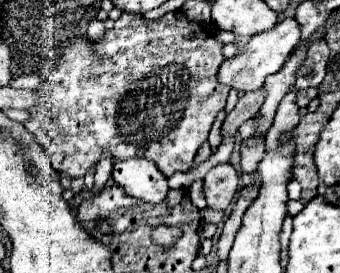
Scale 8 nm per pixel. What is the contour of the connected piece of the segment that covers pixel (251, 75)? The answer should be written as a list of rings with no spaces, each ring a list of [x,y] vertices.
[[[286,18],[286,20],[278,22],[272,30],[266,30],[266,32],[262,32],[262,34],[252,36],[250,42],[248,42],[246,46],[242,46],[236,56],[226,58],[226,60],[222,62],[222,66],[220,66],[220,76],[218,76],[220,84],[226,84],[226,86],[234,88],[230,90],[227,98],[225,107],[226,114],[228,115],[237,105],[238,97],[236,90],[250,92],[250,90],[260,88],[260,86],[264,84],[266,76],[276,74],[276,72],[284,66],[286,58],[290,56],[290,52],[292,52],[298,44],[300,44],[300,24],[296,24],[294,20],[288,20],[288,18]]]

